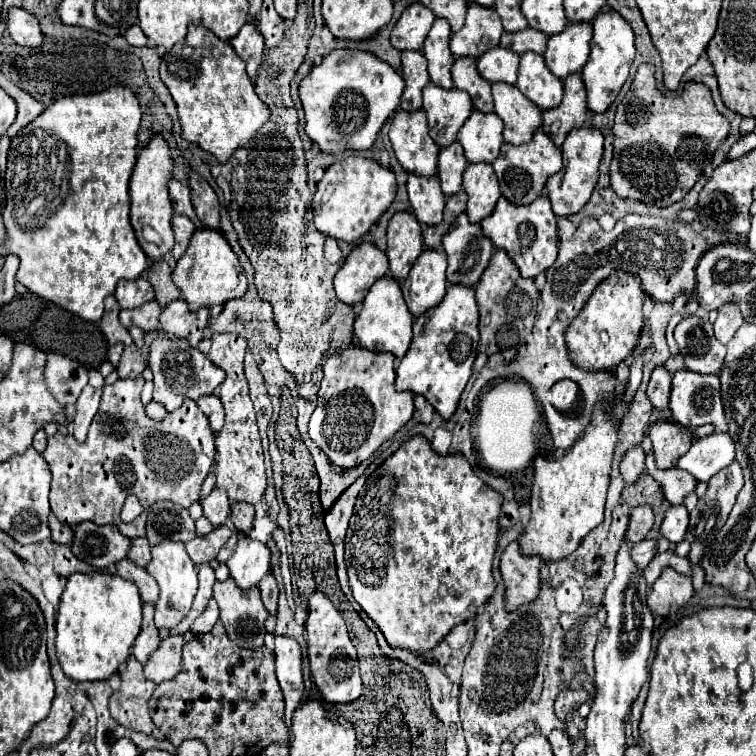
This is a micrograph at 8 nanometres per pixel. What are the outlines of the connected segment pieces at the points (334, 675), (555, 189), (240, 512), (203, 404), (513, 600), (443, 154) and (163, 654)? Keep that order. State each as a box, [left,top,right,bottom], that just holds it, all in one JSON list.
[[306,592,362,704],[546,128,604,218],[228,502,254,534],[196,396,224,434],[500,542,540,612],[438,142,466,196],[144,636,184,682]]

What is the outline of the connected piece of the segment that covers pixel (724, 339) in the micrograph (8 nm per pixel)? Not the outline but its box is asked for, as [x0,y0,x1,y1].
[714,302,744,344]

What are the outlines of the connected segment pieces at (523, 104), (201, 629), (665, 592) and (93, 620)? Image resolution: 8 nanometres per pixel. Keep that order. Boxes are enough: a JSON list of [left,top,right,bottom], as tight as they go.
[[492,84,542,144],[190,598,218,634],[648,568,694,616],[56,572,142,682]]

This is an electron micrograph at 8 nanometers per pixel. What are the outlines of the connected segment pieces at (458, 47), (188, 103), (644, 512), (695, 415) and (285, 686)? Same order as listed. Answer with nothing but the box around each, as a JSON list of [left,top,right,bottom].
[[450,4,502,58],[160,24,268,162],[626,506,654,542],[668,370,726,432],[274,636,304,728]]

